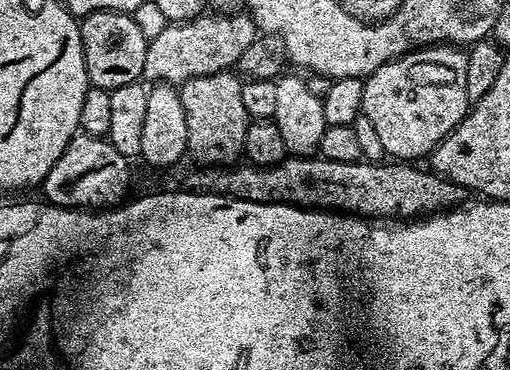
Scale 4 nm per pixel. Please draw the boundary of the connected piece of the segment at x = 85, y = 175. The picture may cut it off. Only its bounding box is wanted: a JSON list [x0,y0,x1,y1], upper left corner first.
[41,131,131,211]

